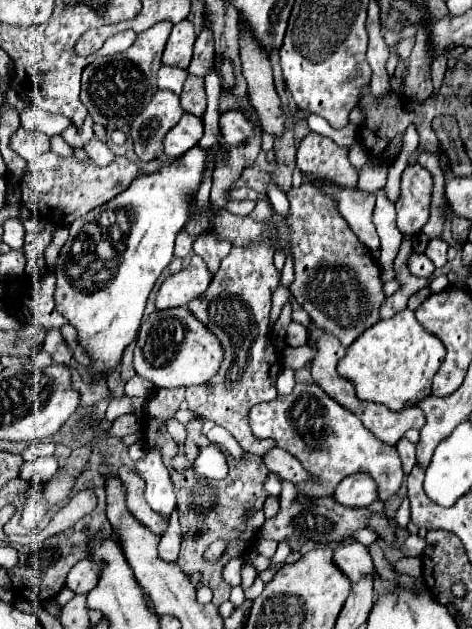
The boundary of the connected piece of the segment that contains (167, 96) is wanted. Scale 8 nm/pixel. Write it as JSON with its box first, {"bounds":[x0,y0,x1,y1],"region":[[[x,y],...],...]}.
{"bounds":[131,91,183,161],"region":[[[157,91],[149,107],[131,123],[135,155],[141,161],[153,161],[163,155],[163,139],[183,115],[179,97],[171,91]]]}

